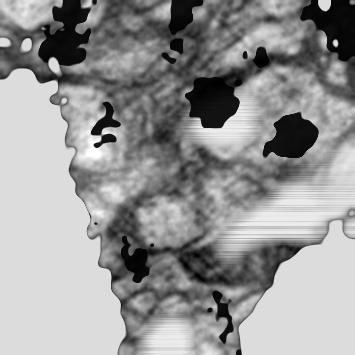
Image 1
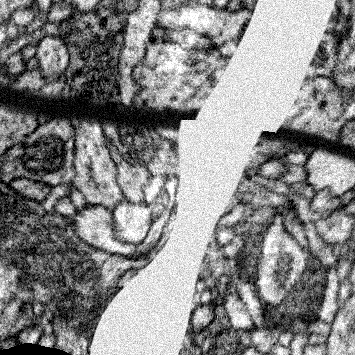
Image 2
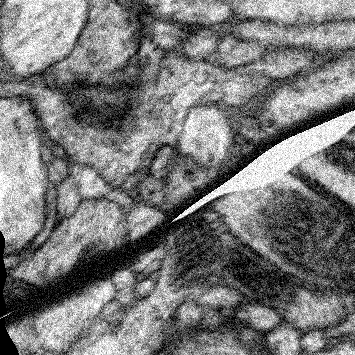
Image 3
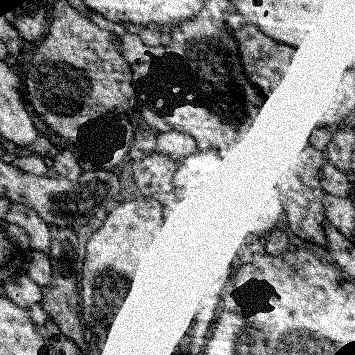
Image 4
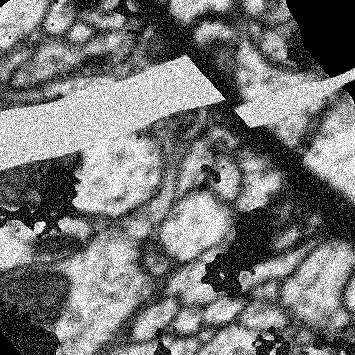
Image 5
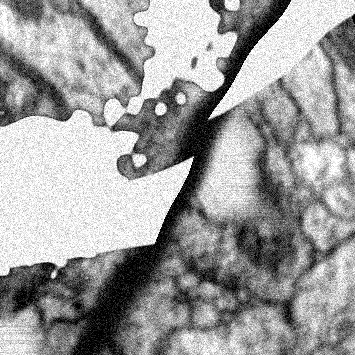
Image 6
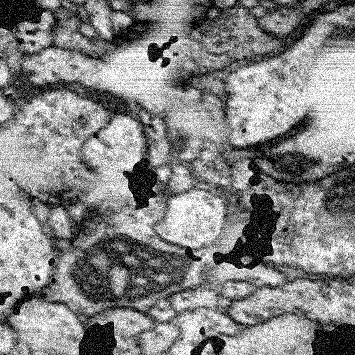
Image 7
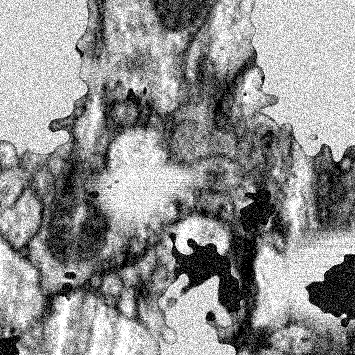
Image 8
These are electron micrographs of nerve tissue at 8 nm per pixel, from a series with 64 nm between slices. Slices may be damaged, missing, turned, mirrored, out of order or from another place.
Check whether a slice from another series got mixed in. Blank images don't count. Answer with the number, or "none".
2

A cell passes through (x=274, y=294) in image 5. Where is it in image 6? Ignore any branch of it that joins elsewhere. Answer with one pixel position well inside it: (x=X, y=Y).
(x=299, y=198)

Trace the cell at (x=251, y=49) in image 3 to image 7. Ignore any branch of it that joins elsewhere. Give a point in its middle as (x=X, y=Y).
(x=233, y=288)

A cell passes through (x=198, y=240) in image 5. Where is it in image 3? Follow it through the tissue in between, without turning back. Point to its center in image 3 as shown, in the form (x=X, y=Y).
(x=206, y=135)

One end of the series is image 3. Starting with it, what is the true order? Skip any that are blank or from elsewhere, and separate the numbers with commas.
3, 4, 5, 1, 7, 8, 6

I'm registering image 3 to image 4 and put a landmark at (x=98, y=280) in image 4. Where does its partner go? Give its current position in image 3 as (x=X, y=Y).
(x=283, y=249)

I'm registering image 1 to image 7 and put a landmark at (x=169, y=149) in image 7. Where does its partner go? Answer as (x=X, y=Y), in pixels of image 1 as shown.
(x=179, y=148)

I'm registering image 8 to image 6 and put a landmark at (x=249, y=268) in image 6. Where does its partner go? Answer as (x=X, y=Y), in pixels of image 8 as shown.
(x=92, y=252)

